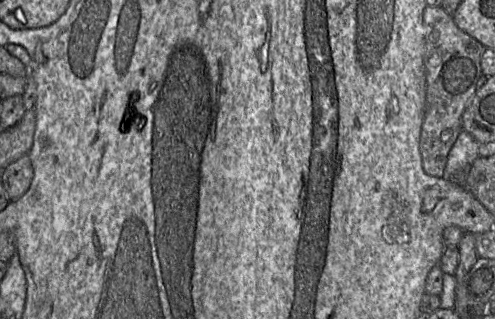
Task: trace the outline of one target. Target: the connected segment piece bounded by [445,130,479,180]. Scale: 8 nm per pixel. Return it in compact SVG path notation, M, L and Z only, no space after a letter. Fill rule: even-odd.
M463 130L449 152L445 167L446 178L457 177L479 157L479 143L471 134Z

